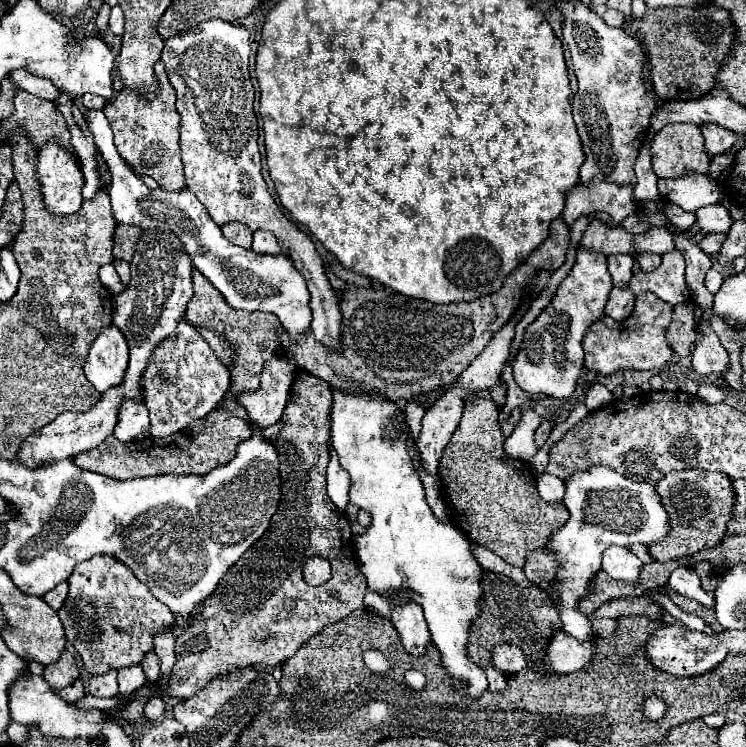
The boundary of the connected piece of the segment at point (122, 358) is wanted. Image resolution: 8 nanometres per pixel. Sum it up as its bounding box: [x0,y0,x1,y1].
[84,325,128,393]

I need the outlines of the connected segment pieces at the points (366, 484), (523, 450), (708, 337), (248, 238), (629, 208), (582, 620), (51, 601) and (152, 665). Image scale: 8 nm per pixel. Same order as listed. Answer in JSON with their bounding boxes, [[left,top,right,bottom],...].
[[328,389,488,699],[504,409,542,461],[692,323,728,375],[222,223,252,249],[562,179,638,227],[546,467,670,641],[42,581,68,611],[140,651,160,683]]

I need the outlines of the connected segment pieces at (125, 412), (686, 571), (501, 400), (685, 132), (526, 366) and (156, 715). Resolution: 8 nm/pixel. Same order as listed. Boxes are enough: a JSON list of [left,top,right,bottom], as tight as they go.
[[114,399,150,441],[668,567,714,607],[488,377,506,409],[652,123,710,177],[512,249,612,397],[144,697,164,723]]

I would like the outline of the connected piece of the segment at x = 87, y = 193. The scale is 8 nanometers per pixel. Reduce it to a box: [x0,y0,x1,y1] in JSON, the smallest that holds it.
[54,95,104,199]

